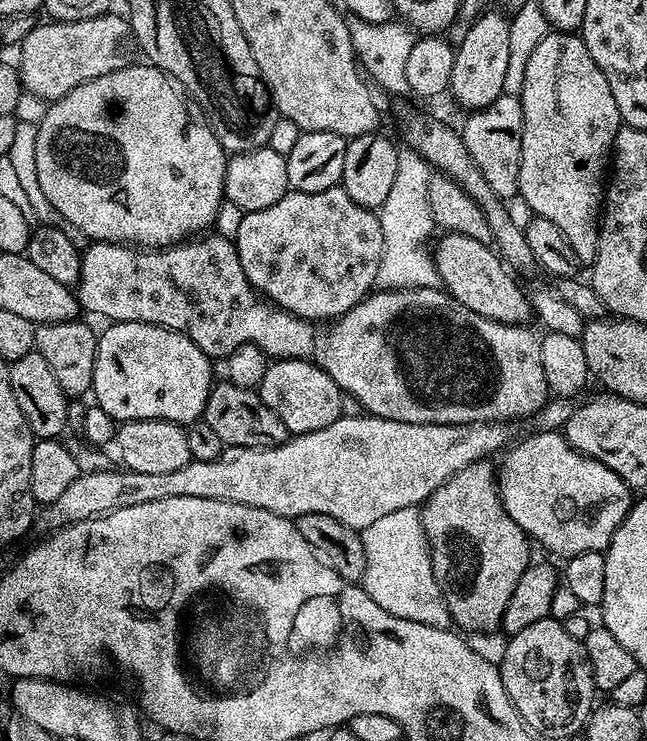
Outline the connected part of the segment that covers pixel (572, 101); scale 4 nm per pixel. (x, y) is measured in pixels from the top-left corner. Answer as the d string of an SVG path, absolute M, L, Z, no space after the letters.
M552 30L538 42L534 54L530 54L530 62L526 62L524 89L519 98L524 111L519 195L522 200L524 196L526 203L537 204L542 215L570 238L570 246L574 246L574 254L578 254L581 265L591 265L598 250L602 205L606 199L606 169L613 155L612 143L622 127L610 82L606 82L606 74L598 70L598 62L590 58L583 36Z

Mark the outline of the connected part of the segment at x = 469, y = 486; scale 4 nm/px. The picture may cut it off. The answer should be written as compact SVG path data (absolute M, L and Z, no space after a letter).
M479 460L466 470L454 474L422 508L424 536L428 539L428 550L432 557L432 574L440 583L442 600L451 621L457 629L465 633L488 632L491 628L501 627L506 602L510 602L510 594L514 594L518 578L522 578L530 563L529 537L513 522L510 514L506 514L497 481L494 479L494 468L490 465L488 460Z

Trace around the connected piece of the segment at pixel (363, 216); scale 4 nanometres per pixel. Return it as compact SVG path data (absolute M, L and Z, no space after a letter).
M342 186L319 191L318 194L300 192L300 200L286 200L282 197L273 206L268 206L266 210L248 212L239 218L241 220L236 228L234 243L238 250L239 261L242 263L242 270L245 271L247 280L251 282L252 286L277 307L284 308L288 312L302 317L304 320L322 322L326 319L337 319L342 313L348 312L360 300L363 300L365 296L369 295L369 292L375 287L378 266L381 265L382 256L382 228L379 215L369 208L358 206L346 194Z

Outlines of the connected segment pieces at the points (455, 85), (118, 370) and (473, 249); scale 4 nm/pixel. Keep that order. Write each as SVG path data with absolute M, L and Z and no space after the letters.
M485 10L466 30L466 38L455 45L454 70L450 85L453 96L464 110L475 110L490 106L494 98L505 95L506 66L510 63L510 26L509 17L503 11Z
M118 320L107 325L108 329L103 333L99 333L96 341L96 361L94 362L94 378L92 379L91 395L96 396L95 403L102 410L106 410L106 414L110 414L110 418L117 422L126 420L169 420L181 426L193 424L195 420L201 419L204 415L204 407L208 401L208 396L212 392L214 377L212 377L213 361L203 352L194 342L190 342L188 336L184 336L180 332L175 332L169 328L163 328L157 324L147 324L141 320Z
M450 232L441 237L434 244L434 259L440 283L448 295L462 302L462 306L474 310L474 314L482 314L482 318L497 320L503 324L527 325L528 319L533 319L529 293L520 289L515 278L511 276L513 273L489 245L474 242L474 238L466 238L466 234Z

